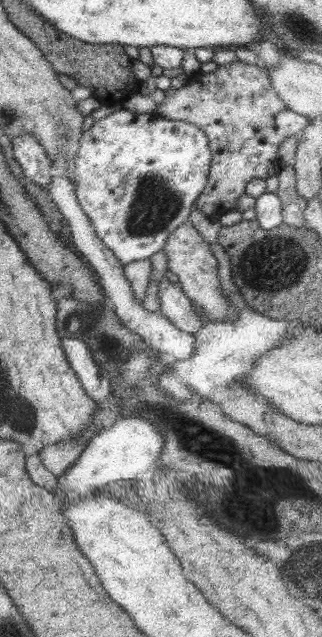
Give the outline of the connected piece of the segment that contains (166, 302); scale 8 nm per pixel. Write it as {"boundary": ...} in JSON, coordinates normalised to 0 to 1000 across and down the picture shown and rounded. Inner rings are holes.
{"boundary":[[[506,432],[488,441],[497,479],[488,487],[519,498],[559,520],[602,527],[621,520],[643,502],[615,488],[587,468],[568,463],[556,446],[522,443]]]}

